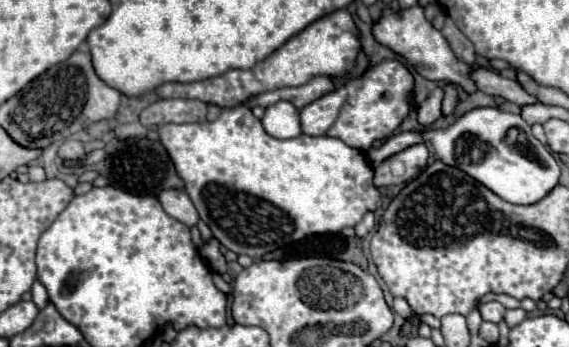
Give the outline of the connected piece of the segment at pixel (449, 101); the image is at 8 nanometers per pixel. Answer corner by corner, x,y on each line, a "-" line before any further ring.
445,85
445,97
443,97
443,107
441,107
441,111
443,111
443,115
447,117
447,115
451,115
453,111
455,111
455,107
457,107
457,103
459,103
459,93
457,93
457,89
453,87
453,85

